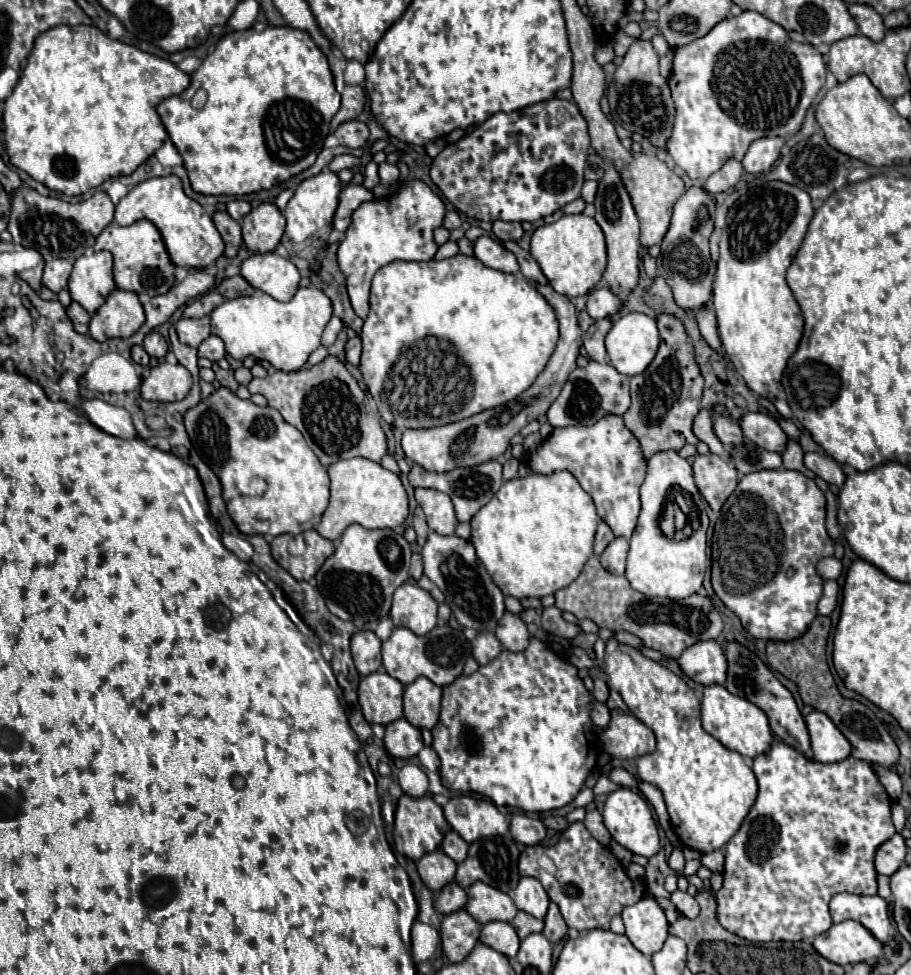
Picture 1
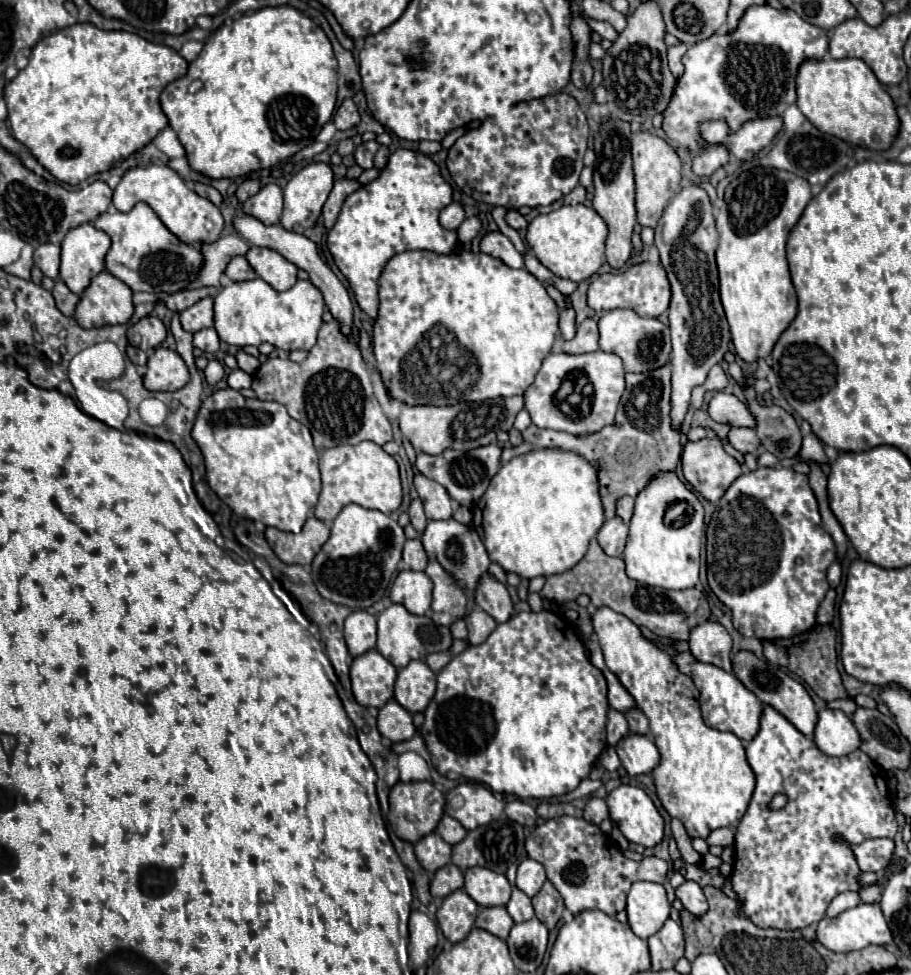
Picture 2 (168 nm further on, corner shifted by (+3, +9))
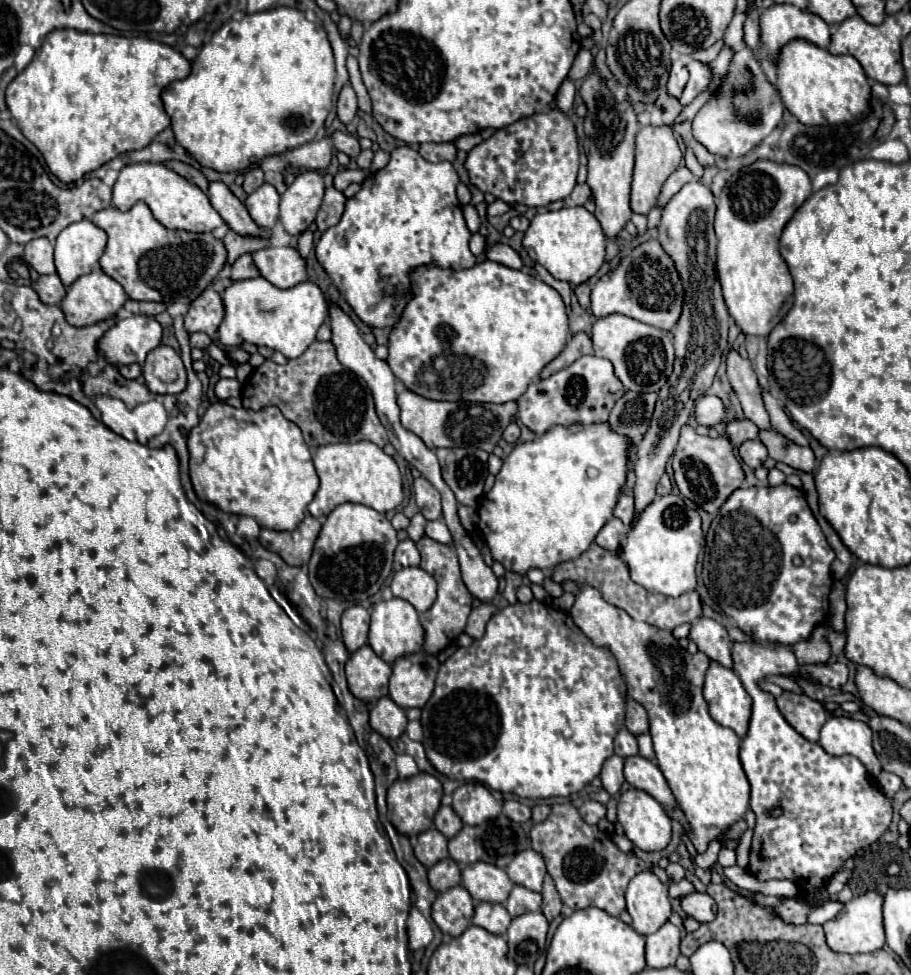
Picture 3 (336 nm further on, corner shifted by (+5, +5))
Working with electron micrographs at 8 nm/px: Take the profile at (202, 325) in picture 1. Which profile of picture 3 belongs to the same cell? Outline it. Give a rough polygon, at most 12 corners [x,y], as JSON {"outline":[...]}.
{"outline":[[207,287],[189,307],[185,329],[215,339],[223,299]]}

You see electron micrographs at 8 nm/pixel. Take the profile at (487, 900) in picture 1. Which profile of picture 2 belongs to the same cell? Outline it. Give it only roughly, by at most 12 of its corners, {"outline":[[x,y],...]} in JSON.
{"outline":[[485,867],[465,871],[465,893],[481,907],[511,899],[505,875]]}

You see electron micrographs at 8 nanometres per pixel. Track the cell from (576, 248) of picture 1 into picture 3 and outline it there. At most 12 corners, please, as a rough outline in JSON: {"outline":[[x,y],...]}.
{"outline":[[585,207],[537,213],[527,255],[555,279],[585,283],[605,233]]}

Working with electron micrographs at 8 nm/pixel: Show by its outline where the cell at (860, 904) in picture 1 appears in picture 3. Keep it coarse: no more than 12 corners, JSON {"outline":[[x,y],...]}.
{"outline":[[821,903],[807,921],[823,925],[839,913],[841,903]]}

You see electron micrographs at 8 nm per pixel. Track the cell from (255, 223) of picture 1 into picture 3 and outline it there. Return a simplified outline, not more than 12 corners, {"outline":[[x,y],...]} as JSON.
{"outline":[[263,183],[245,207],[259,227],[279,219],[279,193]]}

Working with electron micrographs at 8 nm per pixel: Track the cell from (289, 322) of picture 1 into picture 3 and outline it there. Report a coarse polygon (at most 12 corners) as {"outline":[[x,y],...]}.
{"outline":[[265,277],[223,293],[219,341],[299,357],[325,321],[319,285]]}

